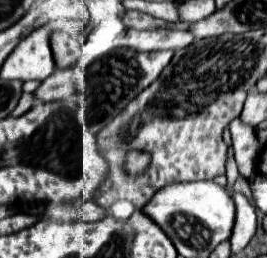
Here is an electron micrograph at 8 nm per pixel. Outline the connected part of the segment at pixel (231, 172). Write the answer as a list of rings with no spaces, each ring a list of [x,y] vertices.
[[[230,146],[228,148],[229,159],[227,160],[226,165],[226,176],[227,176],[227,189],[229,191],[233,190],[233,185],[235,184],[237,178],[240,176],[237,164],[234,160],[233,148]]]

